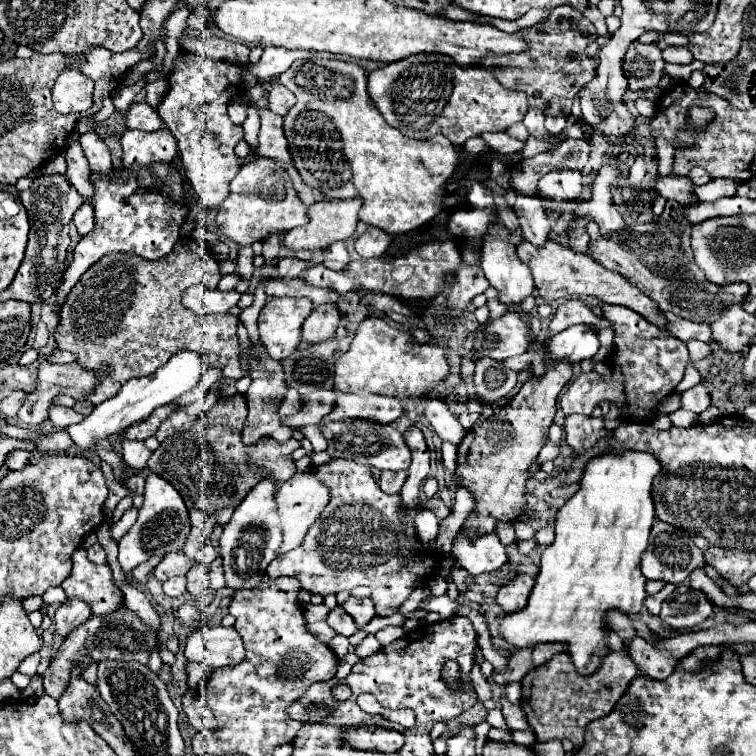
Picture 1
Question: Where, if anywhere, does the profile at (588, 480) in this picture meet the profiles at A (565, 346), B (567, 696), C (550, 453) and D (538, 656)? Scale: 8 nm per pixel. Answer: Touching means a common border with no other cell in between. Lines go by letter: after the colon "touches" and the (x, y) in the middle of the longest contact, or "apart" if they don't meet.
A: apart
B: touches (583, 672)
C: apart
D: touches (554, 642)

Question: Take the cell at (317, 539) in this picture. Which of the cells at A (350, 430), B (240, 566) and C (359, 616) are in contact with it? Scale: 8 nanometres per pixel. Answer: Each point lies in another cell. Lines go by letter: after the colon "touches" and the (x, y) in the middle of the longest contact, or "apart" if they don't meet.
A: touches (352, 460)
B: touches (309, 526)
C: touches (374, 605)

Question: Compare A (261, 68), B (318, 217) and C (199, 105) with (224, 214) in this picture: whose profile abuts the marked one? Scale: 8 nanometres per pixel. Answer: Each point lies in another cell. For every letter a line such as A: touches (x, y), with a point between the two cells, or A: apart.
A: apart
B: touches (300, 225)
C: touches (230, 186)

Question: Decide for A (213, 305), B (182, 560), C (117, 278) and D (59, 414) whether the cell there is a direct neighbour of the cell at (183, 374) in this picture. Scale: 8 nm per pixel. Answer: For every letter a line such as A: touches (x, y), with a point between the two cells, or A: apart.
A: apart
B: apart
C: touches (155, 371)
D: touches (74, 423)

